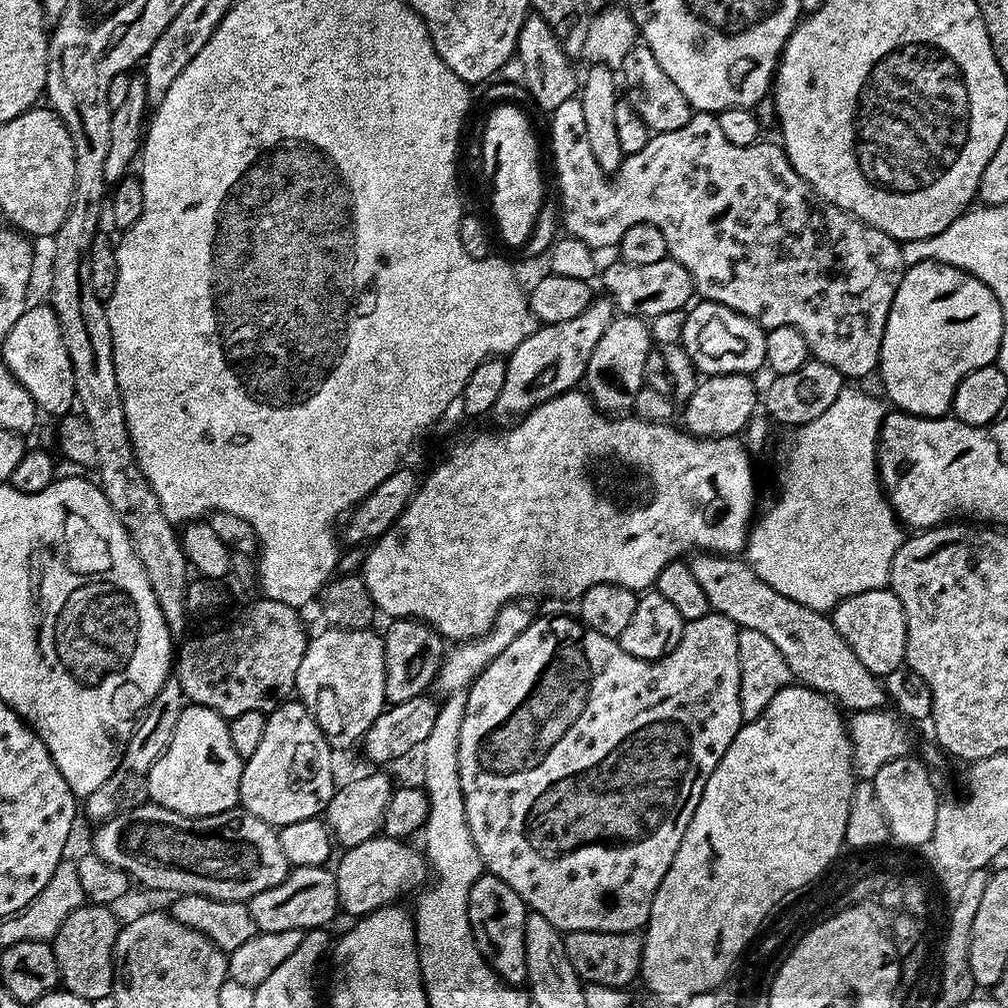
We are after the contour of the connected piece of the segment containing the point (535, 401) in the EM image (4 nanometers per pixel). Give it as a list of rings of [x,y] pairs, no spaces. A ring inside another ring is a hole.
[[[607,298],[593,299],[582,314],[577,314],[575,318],[570,318],[570,322],[554,322],[553,324],[540,324],[530,338],[526,338],[516,348],[506,360],[506,382],[502,385],[502,394],[498,394],[498,402],[494,409],[495,415],[512,416],[519,418],[532,409],[537,408],[539,404],[544,404],[550,398],[561,396],[564,392],[571,392],[583,381],[584,372],[588,369],[590,354],[594,346],[598,346],[598,338],[606,330],[606,326],[614,318],[614,305]]]

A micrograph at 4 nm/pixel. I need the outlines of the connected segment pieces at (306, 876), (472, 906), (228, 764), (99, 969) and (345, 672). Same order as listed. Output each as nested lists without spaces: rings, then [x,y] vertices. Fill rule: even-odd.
[[[302,866],[292,868],[278,886],[270,886],[246,901],[250,918],[256,924],[257,932],[298,930],[304,932],[314,928],[327,929],[328,923],[341,911],[336,877],[327,867]]]
[[[482,874],[470,886],[468,895],[468,921],[472,924],[472,937],[478,950],[503,983],[520,986],[527,981],[526,946],[524,945],[524,922],[527,916],[524,899],[502,878]]]
[[[189,703],[174,726],[168,748],[157,758],[148,779],[148,800],[183,816],[213,816],[240,804],[244,760],[230,742],[228,720],[201,704]]]
[[[85,902],[58,930],[55,940],[51,941],[56,961],[60,967],[60,982],[63,991],[78,994],[78,998],[86,998],[93,1002],[107,1001],[112,995],[112,960],[116,957],[116,934],[118,923],[111,907],[103,904]]]
[[[331,626],[323,629],[325,632],[320,632],[317,636],[313,635],[309,639],[306,646],[306,654],[302,654],[302,666],[298,666],[298,674],[296,675],[296,686],[294,689],[295,695],[298,697],[301,704],[308,708],[308,713],[314,718],[314,722],[318,722],[318,726],[324,731],[328,738],[329,744],[333,749],[348,748],[352,743],[359,741],[370,730],[370,726],[376,719],[380,717],[380,713],[384,711],[386,703],[384,700],[384,687],[386,686],[386,666],[383,662],[383,635],[379,631],[372,628],[334,628]]]

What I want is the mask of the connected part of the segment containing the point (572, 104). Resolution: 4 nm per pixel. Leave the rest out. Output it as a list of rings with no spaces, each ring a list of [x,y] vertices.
[[[579,98],[562,102],[562,106],[558,106],[552,111],[550,120],[552,120],[552,160],[556,163],[556,180],[560,183],[560,216],[564,219],[563,231],[567,235],[586,242],[594,250],[615,249],[619,245],[622,234],[626,234],[626,230],[630,230],[630,226],[639,224],[658,226],[658,230],[662,230],[662,238],[666,238],[669,257],[678,261],[682,266],[686,266],[697,297],[726,306],[730,310],[750,318],[765,330],[778,326],[796,328],[798,334],[802,334],[802,338],[806,338],[809,353],[815,359],[834,366],[834,370],[841,372],[845,378],[852,378],[852,376],[863,378],[871,376],[877,371],[890,306],[894,302],[894,294],[902,282],[906,267],[900,253],[900,244],[893,236],[887,236],[877,228],[869,228],[855,216],[851,216],[838,206],[823,200],[800,177],[798,170],[794,170],[790,158],[784,153],[783,147],[779,143],[757,142],[745,148],[734,146],[734,142],[729,142],[722,134],[722,126],[718,126],[713,113],[696,112],[690,118],[690,122],[686,122],[686,126],[682,126],[682,130],[670,130],[649,135],[646,146],[642,146],[642,150],[638,150],[638,154],[625,156],[620,163],[620,169],[611,173],[609,178],[598,166],[598,162],[594,162],[594,154],[590,150],[590,138],[586,138],[586,117],[582,114],[582,102]]]

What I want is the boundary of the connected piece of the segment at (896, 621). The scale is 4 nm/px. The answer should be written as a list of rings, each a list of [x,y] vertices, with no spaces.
[[[891,587],[875,588],[847,596],[838,607],[832,609],[830,619],[834,630],[842,634],[846,646],[854,650],[858,662],[862,662],[870,674],[886,678],[894,670],[905,667],[906,614],[902,610],[902,602]]]

